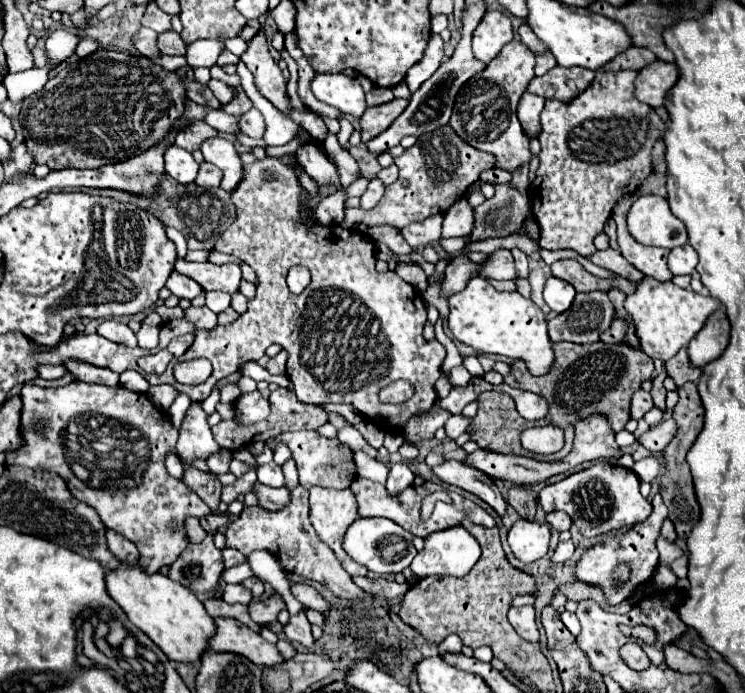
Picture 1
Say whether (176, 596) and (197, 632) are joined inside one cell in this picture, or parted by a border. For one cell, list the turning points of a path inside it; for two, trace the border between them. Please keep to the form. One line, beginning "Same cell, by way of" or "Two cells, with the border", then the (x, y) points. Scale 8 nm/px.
Same cell, by way of (179, 617)

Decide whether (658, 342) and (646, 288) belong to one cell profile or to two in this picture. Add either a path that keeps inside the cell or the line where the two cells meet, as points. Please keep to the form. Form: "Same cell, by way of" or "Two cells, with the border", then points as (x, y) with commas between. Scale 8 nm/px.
Same cell, by way of (659, 337)

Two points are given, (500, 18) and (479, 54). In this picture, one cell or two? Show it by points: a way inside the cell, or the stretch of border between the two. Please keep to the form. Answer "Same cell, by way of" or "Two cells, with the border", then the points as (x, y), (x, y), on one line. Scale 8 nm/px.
Same cell, by way of (486, 34)

